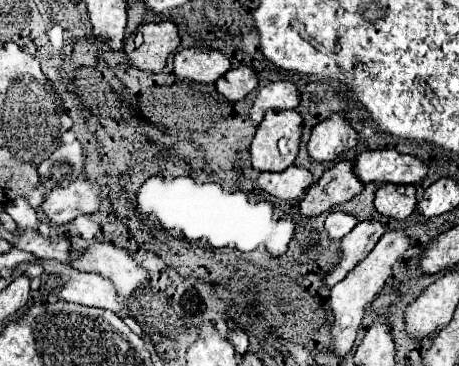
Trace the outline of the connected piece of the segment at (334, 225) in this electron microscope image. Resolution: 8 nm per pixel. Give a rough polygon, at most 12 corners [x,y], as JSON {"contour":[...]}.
{"contour":[[331,211],[325,229],[331,239],[345,237],[359,221],[345,211]]}

